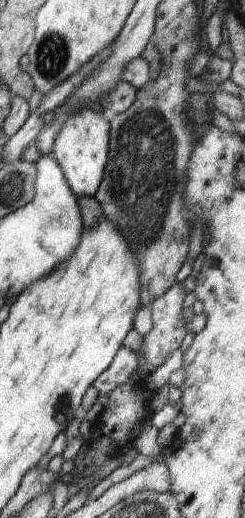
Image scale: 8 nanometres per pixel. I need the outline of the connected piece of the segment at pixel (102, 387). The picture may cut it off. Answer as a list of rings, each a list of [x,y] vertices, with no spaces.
[[[123,346],[113,358],[111,366],[93,382],[93,386],[99,393],[109,395],[117,386],[127,383],[138,366],[138,354]]]

